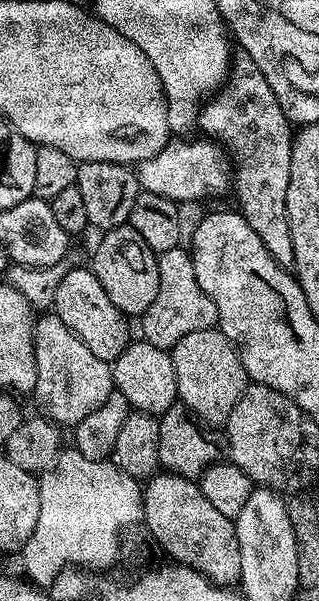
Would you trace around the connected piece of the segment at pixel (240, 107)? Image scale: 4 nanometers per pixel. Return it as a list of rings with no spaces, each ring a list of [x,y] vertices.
[[[241,49],[236,50],[234,52],[233,58],[229,64],[227,78],[223,80],[218,90],[216,90],[214,94],[212,94],[210,98],[208,98],[206,102],[202,104],[201,110],[199,112],[199,121],[198,121],[197,127],[200,132],[203,130],[204,133],[207,134],[204,136],[206,136],[208,140],[214,141],[216,144],[218,144],[220,148],[222,148],[222,150],[225,152],[226,158],[229,160],[229,163],[230,163],[229,158],[231,158],[231,163],[233,166],[235,166],[235,175],[233,171],[233,187],[235,183],[235,195],[237,198],[239,198],[239,204],[237,204],[237,210],[239,214],[245,217],[245,221],[249,221],[249,229],[253,229],[253,233],[257,233],[257,237],[261,237],[261,245],[265,245],[265,249],[269,249],[269,253],[272,255],[272,257],[275,258],[276,261],[279,262],[279,264],[281,264],[282,267],[286,267],[288,269],[294,268],[295,258],[293,257],[293,233],[289,233],[289,217],[287,216],[287,198],[289,197],[289,181],[291,180],[291,178],[289,177],[289,165],[291,164],[291,140],[293,138],[293,127],[292,127],[292,124],[289,122],[289,120],[287,120],[287,118],[285,117],[285,113],[281,109],[281,105],[277,101],[277,97],[273,93],[273,89],[269,89],[269,81],[265,81],[265,73],[261,73],[261,69],[257,69],[257,65],[253,61],[253,57],[249,57],[249,53],[245,53]]]

